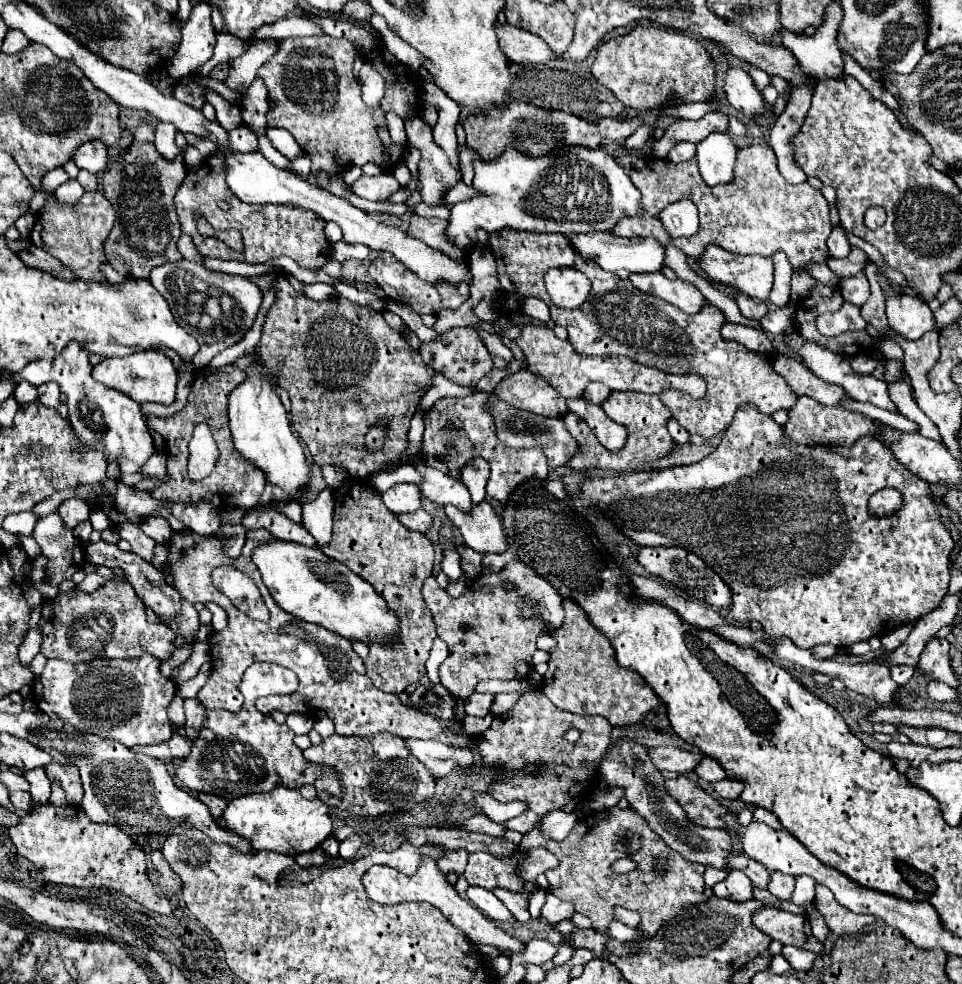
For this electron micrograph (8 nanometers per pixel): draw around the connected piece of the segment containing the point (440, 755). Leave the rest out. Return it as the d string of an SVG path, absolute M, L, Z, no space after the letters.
M408 740L408 750L440 780L454 768L468 768L472 764L472 752L468 748L454 748L440 740Z

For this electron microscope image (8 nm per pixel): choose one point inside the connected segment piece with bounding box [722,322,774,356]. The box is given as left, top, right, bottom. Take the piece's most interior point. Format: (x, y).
(745, 335)

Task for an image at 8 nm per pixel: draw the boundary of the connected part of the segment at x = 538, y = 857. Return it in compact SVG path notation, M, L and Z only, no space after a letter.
M546 848L532 850L530 856L524 858L524 860L494 858L490 854L486 854L486 852L474 852L468 858L468 866L466 866L464 876L466 876L468 884L476 884L476 886L482 886L482 888L488 888L488 890L494 890L496 886L502 886L502 888L508 888L512 892L520 892L520 894L530 898L530 894L538 888L536 886L536 876L544 874L550 868L556 868L558 864L560 864L560 860L550 850L546 850Z

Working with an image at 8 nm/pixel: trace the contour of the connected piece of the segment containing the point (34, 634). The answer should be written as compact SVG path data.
M38 626L30 628L28 634L26 634L26 638L24 638L24 644L20 646L20 658L24 658L26 664L30 664L32 658L38 654L40 644L42 644L42 632L40 632L40 628Z

